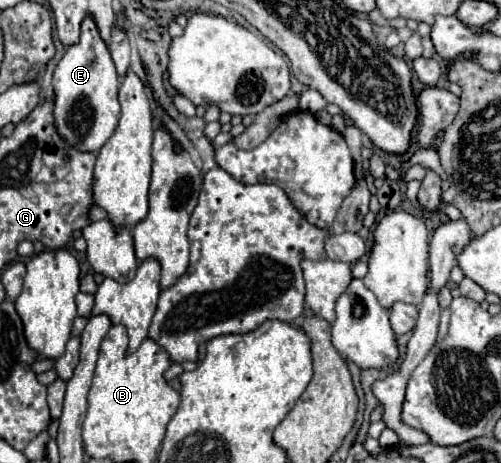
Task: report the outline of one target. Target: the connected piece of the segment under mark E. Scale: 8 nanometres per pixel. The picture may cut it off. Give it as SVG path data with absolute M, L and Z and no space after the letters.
M89 16L83 20L79 44L69 46L59 60L53 72L53 88L53 116L59 136L79 152L99 152L99 148L113 136L119 122L119 78L107 44L101 40L95 22Z

